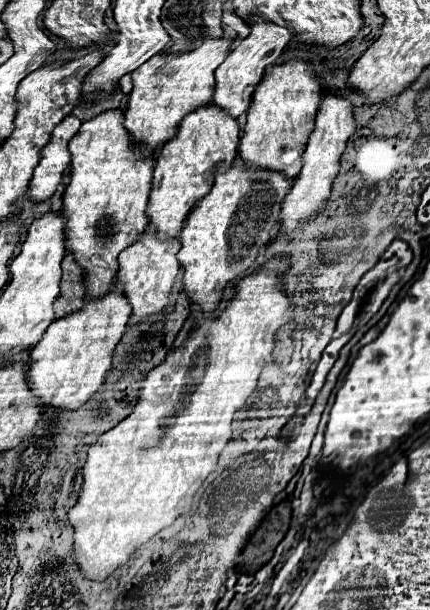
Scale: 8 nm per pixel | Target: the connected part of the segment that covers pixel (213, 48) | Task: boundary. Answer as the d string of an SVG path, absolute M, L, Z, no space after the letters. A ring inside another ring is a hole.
M221 36L203 42L203 46L189 50L187 54L159 52L155 54L155 58L149 58L143 66L139 66L131 74L133 90L129 94L129 104L125 110L125 128L129 130L133 140L145 144L153 154L159 144L165 144L173 138L175 128L185 114L203 104L209 104L215 92L215 70L229 56L231 46L233 42Z

